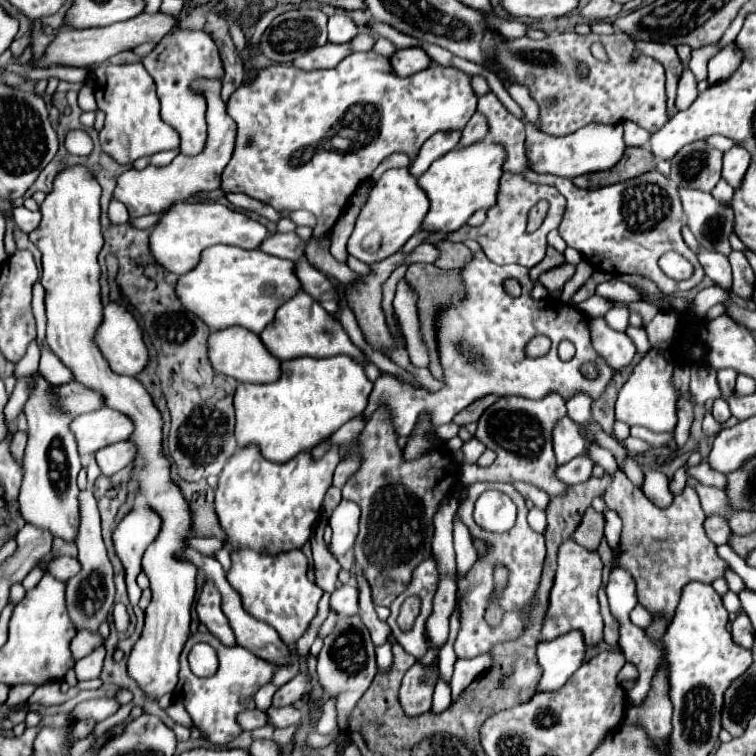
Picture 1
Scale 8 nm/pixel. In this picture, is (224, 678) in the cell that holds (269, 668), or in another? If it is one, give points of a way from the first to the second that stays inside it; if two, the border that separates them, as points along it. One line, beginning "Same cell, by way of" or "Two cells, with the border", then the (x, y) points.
Same cell, by way of (236, 678)

